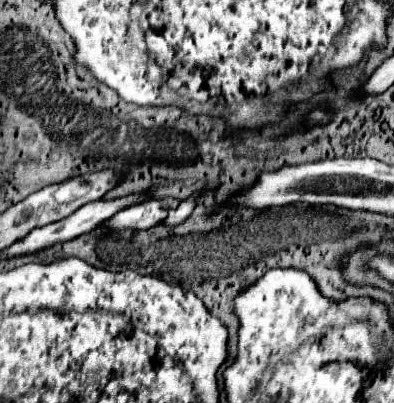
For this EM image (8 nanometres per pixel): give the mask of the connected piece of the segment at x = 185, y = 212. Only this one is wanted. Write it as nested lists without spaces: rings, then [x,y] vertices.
[[[187,198],[187,200],[183,200],[183,202],[179,204],[177,210],[169,212],[169,218],[165,220],[165,226],[177,226],[177,224],[185,222],[185,220],[191,216],[193,210],[195,210],[195,198]]]

